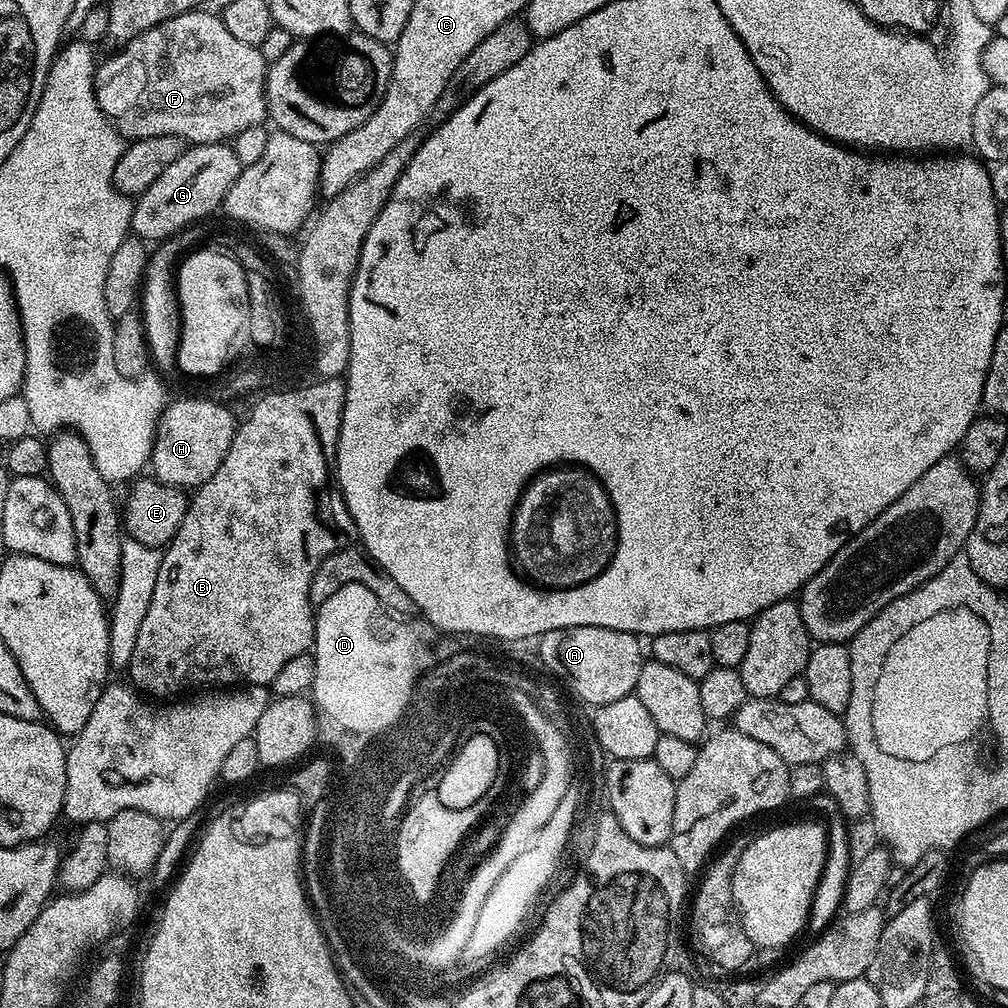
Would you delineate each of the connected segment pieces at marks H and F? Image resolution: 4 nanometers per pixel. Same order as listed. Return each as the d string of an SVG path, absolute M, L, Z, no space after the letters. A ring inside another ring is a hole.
M188 396L185 400L176 400L167 405L156 425L156 441L152 443L150 472L155 479L175 488L195 490L205 484L222 466L230 442L238 427L238 416L235 416L224 404L215 404L212 400L199 400Z
M204 11L187 12L181 16L170 18L166 22L162 22L158 26L135 36L133 40L128 41L127 44L116 50L120 52L114 53L109 60L104 60L101 64L99 61L98 67L95 69L96 101L105 116L116 125L117 132L129 141L141 140L142 138L158 138L159 136L176 136L181 142L187 142L189 145L218 144L231 141L233 136L238 135L242 130L246 130L246 126L265 123L268 103L264 93L264 80L268 76L268 64L262 58L259 47L250 42L241 42L238 38L234 38L234 34L230 34L230 30L226 30L223 19L217 13L215 16L212 12Z

